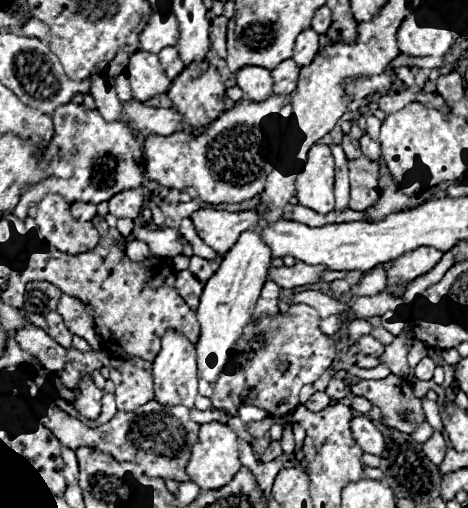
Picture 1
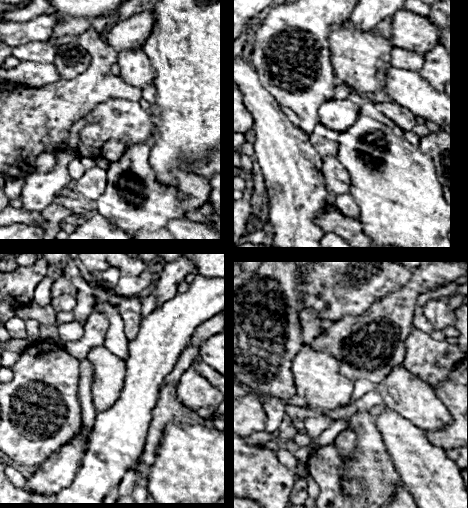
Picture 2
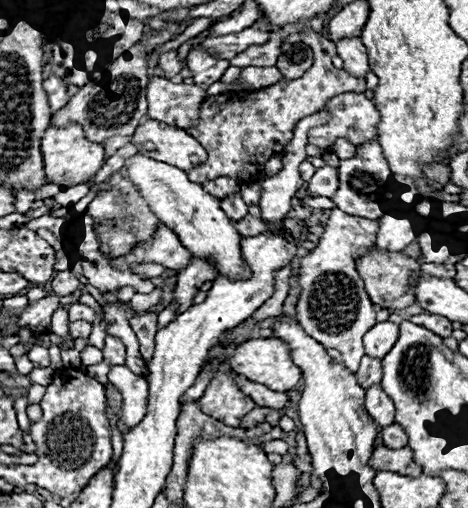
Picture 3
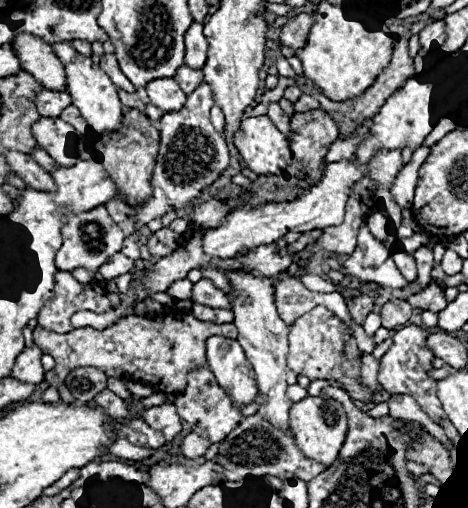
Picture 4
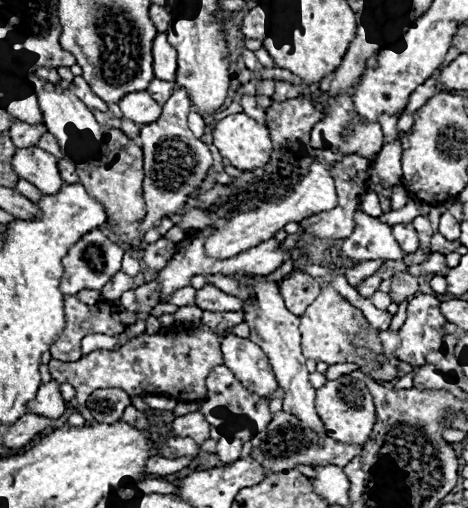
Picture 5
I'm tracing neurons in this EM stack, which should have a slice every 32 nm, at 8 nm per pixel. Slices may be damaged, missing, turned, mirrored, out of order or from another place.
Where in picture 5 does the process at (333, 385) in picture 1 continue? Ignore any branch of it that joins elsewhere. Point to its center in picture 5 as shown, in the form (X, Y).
(403, 284)

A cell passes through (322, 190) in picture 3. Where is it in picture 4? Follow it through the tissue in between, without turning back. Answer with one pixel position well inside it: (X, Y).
(116, 264)

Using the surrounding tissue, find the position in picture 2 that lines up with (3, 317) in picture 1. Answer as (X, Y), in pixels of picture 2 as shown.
(78, 17)

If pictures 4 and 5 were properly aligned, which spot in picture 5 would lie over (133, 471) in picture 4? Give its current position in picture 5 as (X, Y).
(169, 484)

